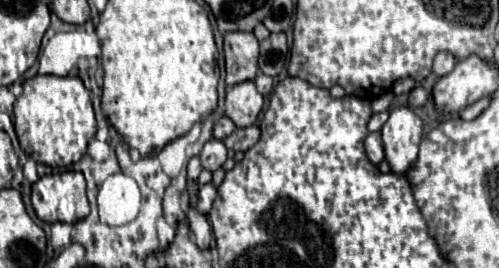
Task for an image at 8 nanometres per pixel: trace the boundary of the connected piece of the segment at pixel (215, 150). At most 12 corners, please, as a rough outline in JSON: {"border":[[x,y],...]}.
{"border":[[216,138],[200,152],[202,168],[218,170],[226,162],[226,146]]}

